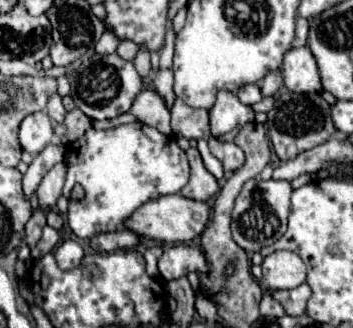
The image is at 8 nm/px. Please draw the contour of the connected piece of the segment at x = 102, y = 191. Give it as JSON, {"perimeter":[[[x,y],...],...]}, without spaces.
{"perimeter":[[[139,120],[111,130],[87,130],[77,140],[77,146],[67,152],[65,164],[67,178],[63,194],[71,200],[75,184],[81,184],[85,190],[81,202],[69,202],[69,226],[79,238],[123,228],[123,220],[141,204],[165,194],[181,192],[189,182],[189,160],[177,140]]]}

